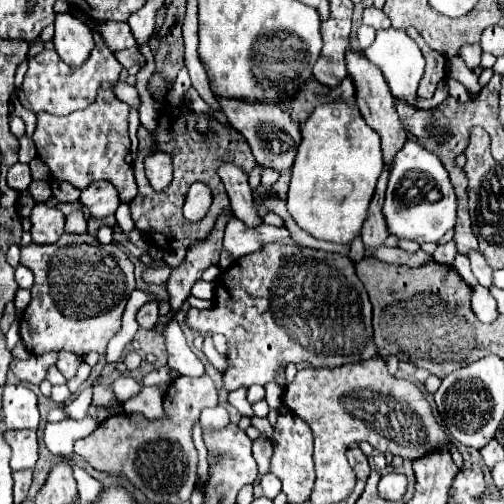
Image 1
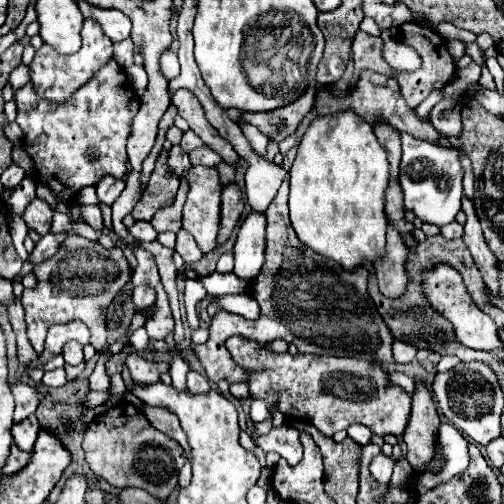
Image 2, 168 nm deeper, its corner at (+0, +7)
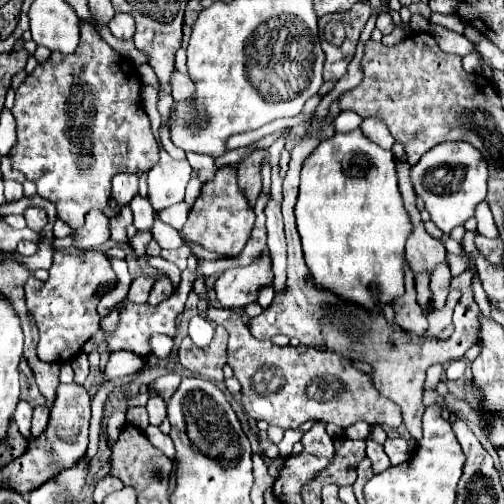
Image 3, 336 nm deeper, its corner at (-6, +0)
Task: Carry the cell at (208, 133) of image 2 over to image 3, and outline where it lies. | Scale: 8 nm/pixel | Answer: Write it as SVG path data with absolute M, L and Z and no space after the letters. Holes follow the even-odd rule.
M174 68L170 79L170 85L172 87L171 95L174 101L194 101L196 87L194 87L194 83L190 81L188 74L180 73Z

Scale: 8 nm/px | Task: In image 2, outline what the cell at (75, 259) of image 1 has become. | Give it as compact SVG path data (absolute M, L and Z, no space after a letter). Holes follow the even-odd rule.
M68 236L60 246L60 252L42 264L34 266L38 284L36 288L24 288L22 306L26 310L28 338L34 350L44 350L46 332L52 324L68 324L70 320L82 320L92 332L92 344L100 350L106 342L106 308L118 294L118 290L130 280L130 266L120 248L116 248L116 260L110 258L112 250L102 248L82 236Z

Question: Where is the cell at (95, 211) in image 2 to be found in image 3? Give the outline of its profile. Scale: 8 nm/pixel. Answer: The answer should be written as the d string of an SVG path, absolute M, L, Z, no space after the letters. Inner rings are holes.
M120 211L120 219L112 217L110 219L110 233L112 233L112 241L116 243L126 243L126 221L124 221L124 211Z

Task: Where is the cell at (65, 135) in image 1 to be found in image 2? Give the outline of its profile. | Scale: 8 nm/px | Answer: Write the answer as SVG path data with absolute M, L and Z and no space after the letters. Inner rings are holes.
M110 60L104 68L100 68L100 70L94 74L94 78L90 78L86 84L82 84L82 88L78 88L78 92L76 92L74 96L70 96L70 100L68 100L66 104L50 104L48 100L42 100L42 98L34 92L34 86L32 86L30 82L28 82L26 86L22 86L20 90L16 90L14 100L16 100L16 104L18 104L18 116L16 116L16 122L18 122L18 126L20 126L22 132L24 132L24 150L26 150L26 152L30 154L30 158L36 162L34 168L36 168L36 172L40 174L40 182L46 184L54 196L64 194L64 196L60 198L62 202L74 200L76 196L70 196L70 194L78 194L78 192L80 192L82 188L86 188L86 186L96 186L98 180L104 178L104 176L114 176L114 178L124 178L124 176L126 176L126 172L128 172L128 168L126 168L126 166L128 166L126 140L128 140L128 136L130 136L130 124L132 124L132 118L134 118L136 112L138 112L138 96L134 96L134 88L130 88L128 76L126 76L124 68L120 68L120 64L118 64L116 60Z

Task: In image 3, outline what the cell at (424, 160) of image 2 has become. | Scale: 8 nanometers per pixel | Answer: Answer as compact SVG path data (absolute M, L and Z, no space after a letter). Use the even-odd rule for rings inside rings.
M464 141L440 143L426 151L416 165L412 165L410 179L416 195L424 201L424 209L430 213L430 221L448 235L454 227L464 225L474 215L474 207L484 201L488 163L480 151Z

